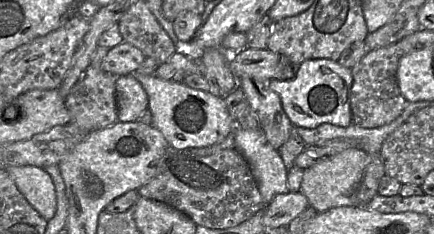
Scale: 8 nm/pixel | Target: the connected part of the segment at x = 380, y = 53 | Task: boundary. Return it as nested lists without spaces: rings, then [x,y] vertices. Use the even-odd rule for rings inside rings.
[[[403,38],[394,44],[369,51],[351,68],[353,83],[349,101],[353,124],[363,128],[382,127],[402,114],[409,102],[400,91],[397,70],[400,59],[412,51],[413,46]]]

